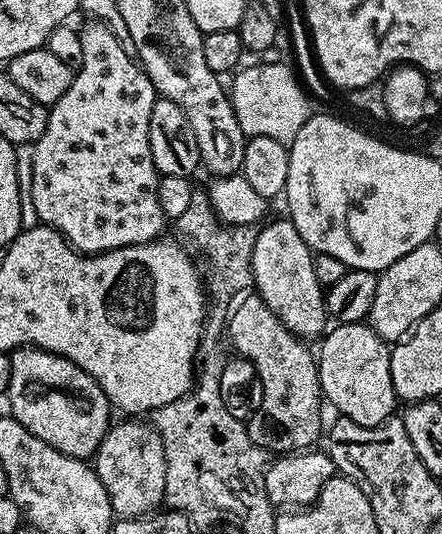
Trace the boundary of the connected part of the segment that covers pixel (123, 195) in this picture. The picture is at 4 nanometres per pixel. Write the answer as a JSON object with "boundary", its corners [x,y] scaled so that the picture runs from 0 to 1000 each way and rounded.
{"boundary":[[[224,37],[192,39],[190,51],[179,51],[176,62],[186,75],[186,112],[176,129],[165,137],[158,165],[140,172],[131,185],[109,208],[109,230],[104,247],[72,273],[77,292],[77,397],[86,397],[93,418],[104,423],[120,423],[161,461],[186,476],[238,476],[267,464],[285,464],[299,457],[330,457],[355,451],[376,421],[376,410],[367,397],[367,382],[357,382],[357,352],[353,343],[357,328],[353,309],[339,292],[339,210],[355,187],[348,157],[335,148],[335,137],[326,125],[276,82],[267,82],[267,67],[249,60],[242,41]]]}

